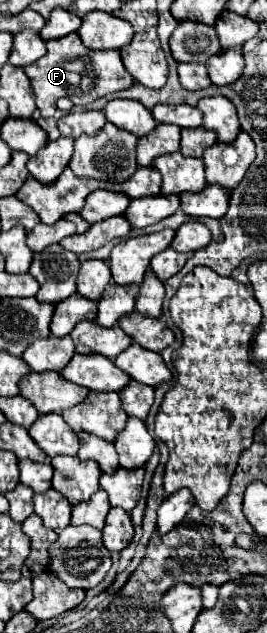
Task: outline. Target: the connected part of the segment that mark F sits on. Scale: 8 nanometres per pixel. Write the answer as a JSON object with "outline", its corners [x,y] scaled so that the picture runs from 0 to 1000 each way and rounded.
{"outline":[[[266,52],[258,58],[228,58],[213,65],[176,65],[176,84],[124,103],[94,106],[94,115],[116,125],[154,185],[191,185],[206,179],[206,163],[221,153],[258,153],[281,166],[333,166],[371,153],[483,141],[498,134],[498,122],[468,109],[438,81],[363,84],[318,77],[288,52]]]}

